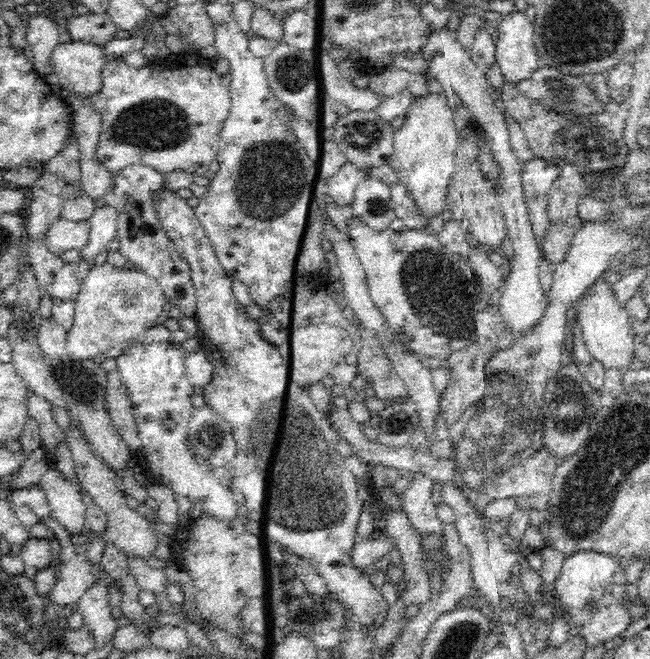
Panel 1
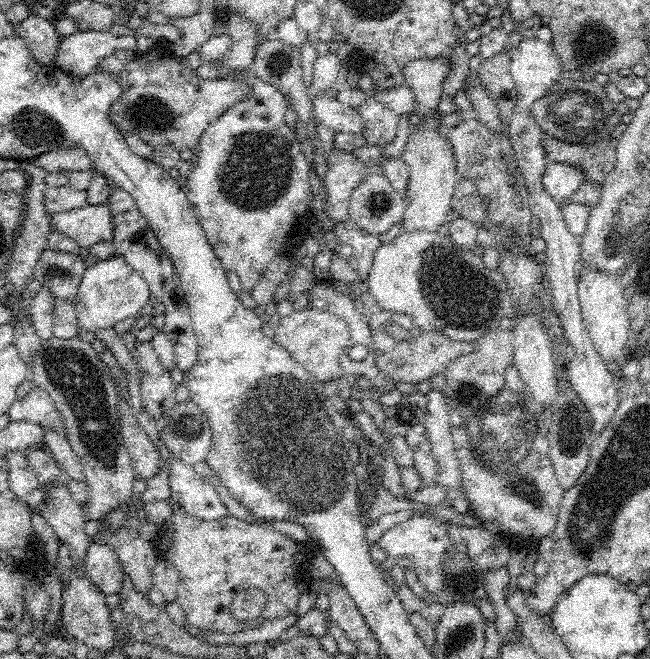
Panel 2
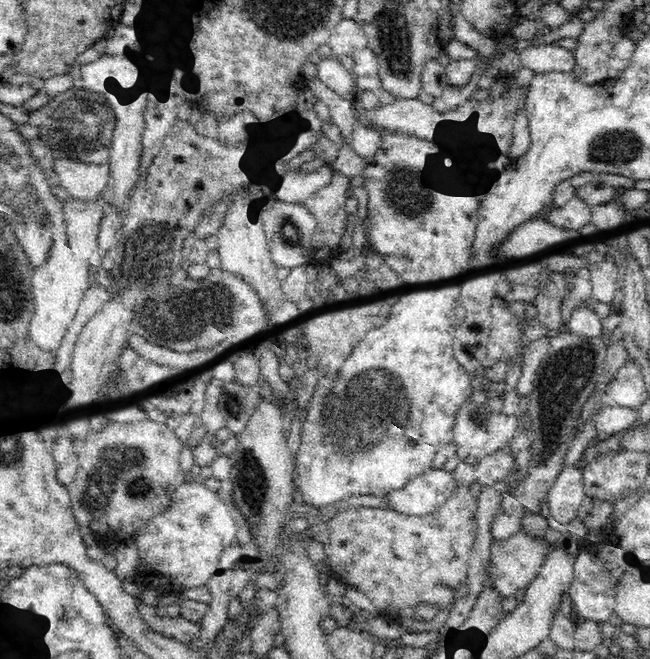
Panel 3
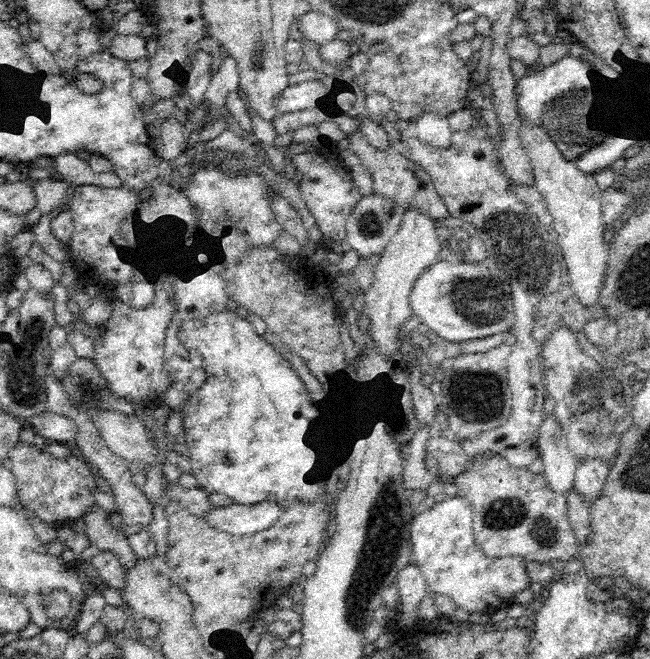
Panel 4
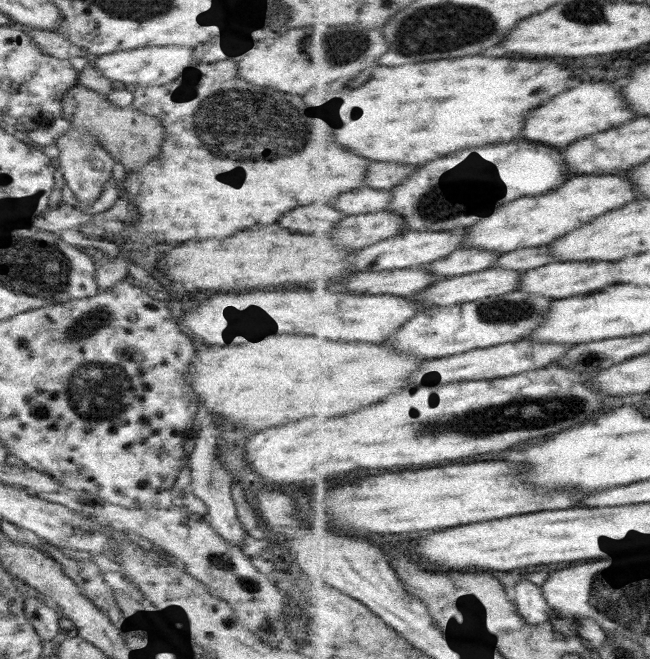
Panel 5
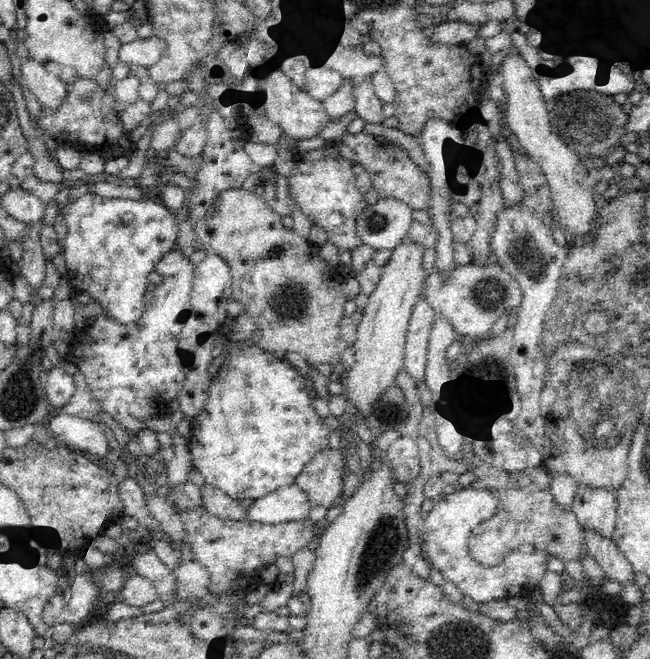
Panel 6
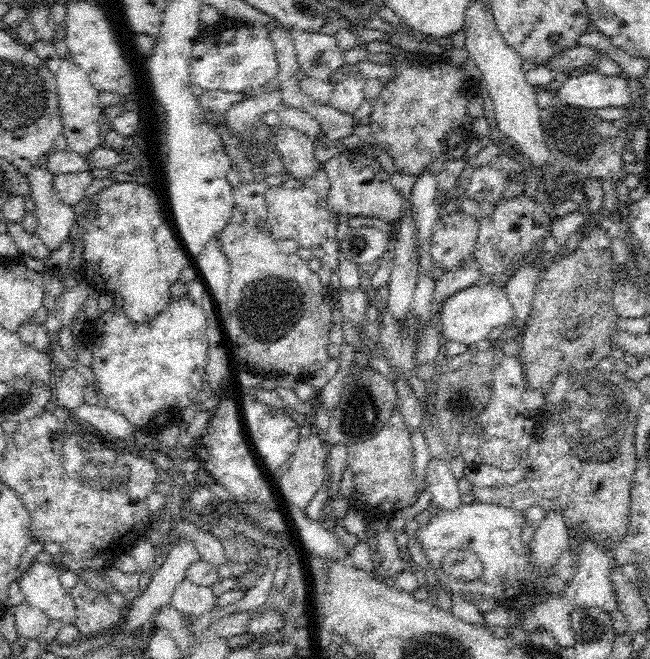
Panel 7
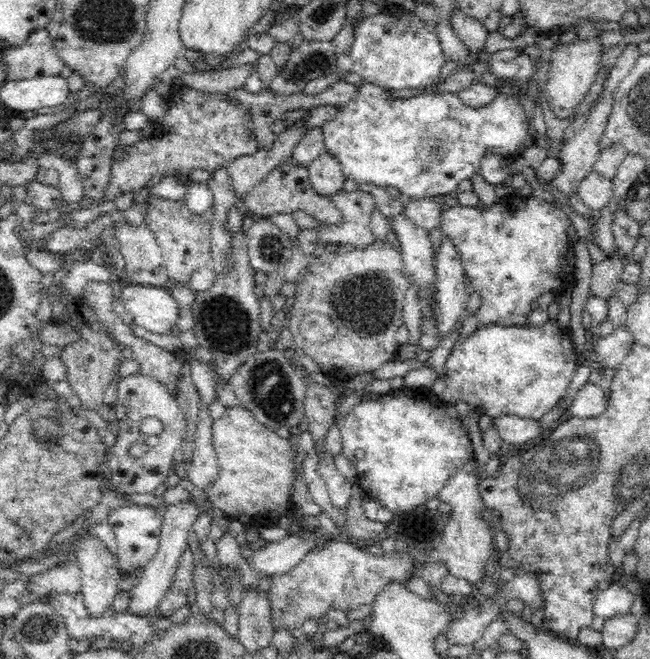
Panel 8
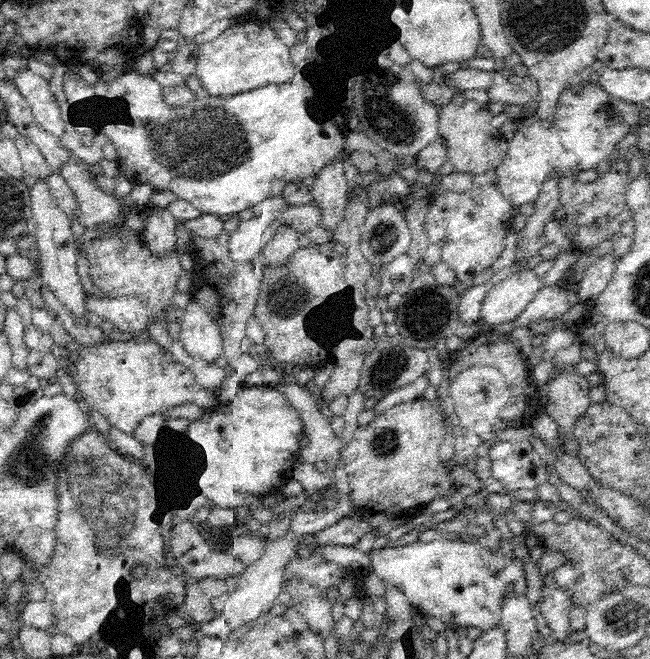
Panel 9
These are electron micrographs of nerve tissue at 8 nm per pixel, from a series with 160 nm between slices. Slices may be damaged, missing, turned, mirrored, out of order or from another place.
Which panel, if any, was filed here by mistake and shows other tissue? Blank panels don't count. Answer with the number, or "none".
5

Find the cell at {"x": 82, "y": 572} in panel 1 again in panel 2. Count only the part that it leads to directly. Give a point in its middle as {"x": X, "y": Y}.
{"x": 102, "y": 569}

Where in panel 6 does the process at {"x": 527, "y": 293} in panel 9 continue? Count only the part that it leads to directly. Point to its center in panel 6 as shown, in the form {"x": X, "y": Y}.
{"x": 473, "y": 297}

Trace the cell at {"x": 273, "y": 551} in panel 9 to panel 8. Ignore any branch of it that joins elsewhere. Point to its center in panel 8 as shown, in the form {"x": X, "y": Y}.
{"x": 409, "y": 625}

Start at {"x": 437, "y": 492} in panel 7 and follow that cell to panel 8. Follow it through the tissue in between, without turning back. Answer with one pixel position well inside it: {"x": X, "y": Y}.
{"x": 154, "y": 581}

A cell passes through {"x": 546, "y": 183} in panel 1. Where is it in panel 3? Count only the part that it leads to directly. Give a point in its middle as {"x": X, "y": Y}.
{"x": 88, "y": 183}

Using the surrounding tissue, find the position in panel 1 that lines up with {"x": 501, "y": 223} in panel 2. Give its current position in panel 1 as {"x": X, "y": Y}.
{"x": 492, "y": 211}

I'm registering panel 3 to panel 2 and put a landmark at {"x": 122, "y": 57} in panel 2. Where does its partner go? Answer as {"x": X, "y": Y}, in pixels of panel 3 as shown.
{"x": 537, "y": 70}

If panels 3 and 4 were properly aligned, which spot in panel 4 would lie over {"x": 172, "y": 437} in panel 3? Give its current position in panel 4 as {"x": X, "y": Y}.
{"x": 466, "y": 456}

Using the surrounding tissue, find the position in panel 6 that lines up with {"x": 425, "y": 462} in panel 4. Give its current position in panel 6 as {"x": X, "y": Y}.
{"x": 428, "y": 454}

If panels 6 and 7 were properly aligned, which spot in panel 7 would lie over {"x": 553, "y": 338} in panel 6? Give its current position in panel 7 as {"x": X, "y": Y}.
{"x": 542, "y": 348}

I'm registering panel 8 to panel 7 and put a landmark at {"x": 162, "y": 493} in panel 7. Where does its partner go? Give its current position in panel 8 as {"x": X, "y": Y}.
{"x": 499, "y": 496}

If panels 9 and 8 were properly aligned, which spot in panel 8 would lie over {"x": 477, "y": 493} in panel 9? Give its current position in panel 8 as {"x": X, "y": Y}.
{"x": 174, "y": 502}

